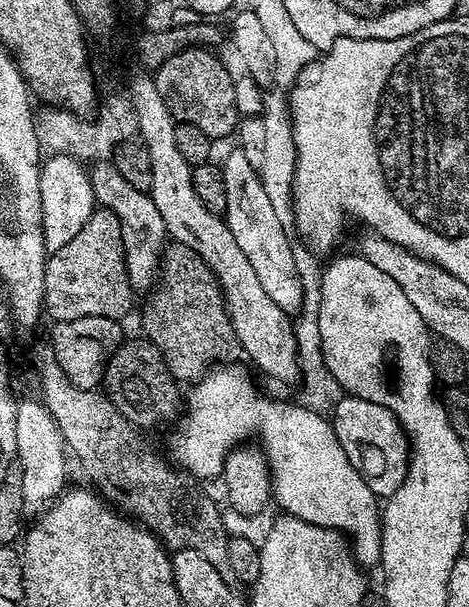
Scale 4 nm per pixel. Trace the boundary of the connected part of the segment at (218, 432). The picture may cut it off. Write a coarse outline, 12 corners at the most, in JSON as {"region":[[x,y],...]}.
{"region":[[220,363],[186,393],[171,464],[219,478],[264,440],[285,514],[356,533],[380,565],[382,509],[329,418]]}

